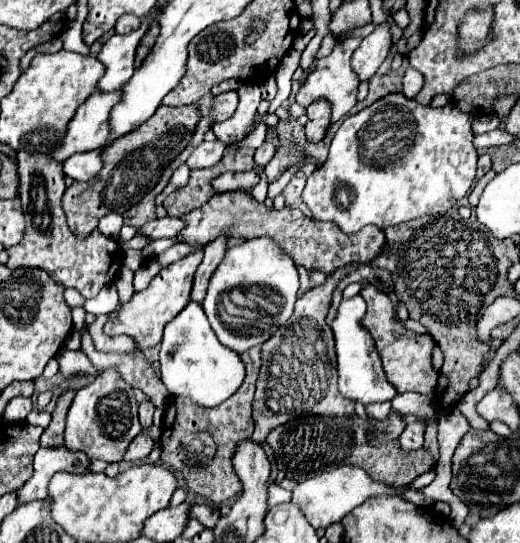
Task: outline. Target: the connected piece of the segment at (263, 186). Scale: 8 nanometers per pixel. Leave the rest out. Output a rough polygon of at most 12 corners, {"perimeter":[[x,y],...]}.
{"perimeter":[[256,165],[254,169],[260,174],[257,187],[251,189],[259,203],[267,199],[267,175],[264,167]]}

